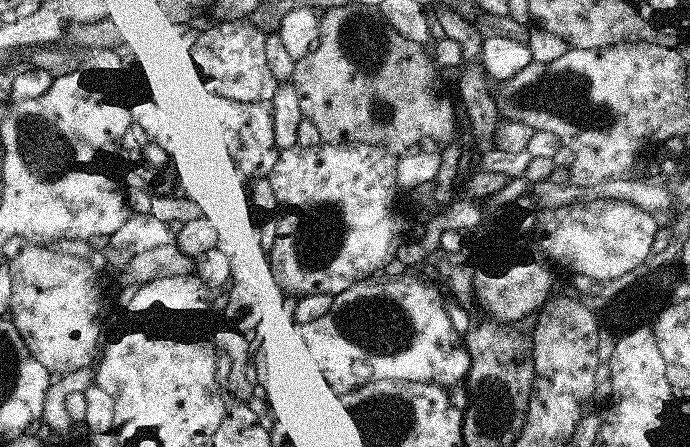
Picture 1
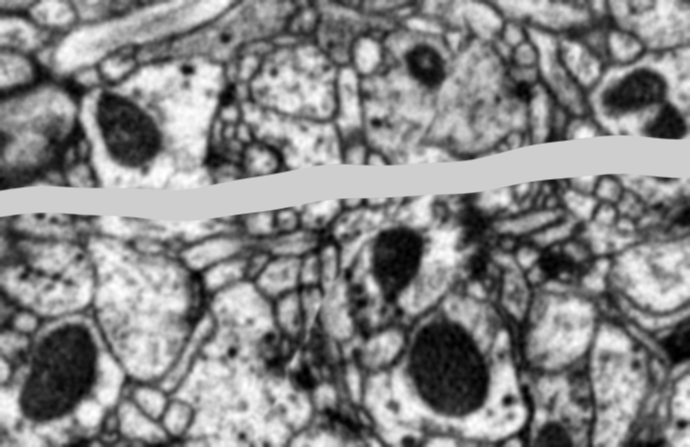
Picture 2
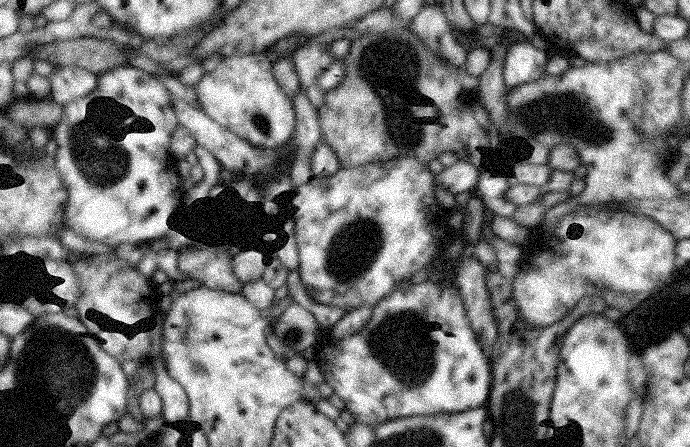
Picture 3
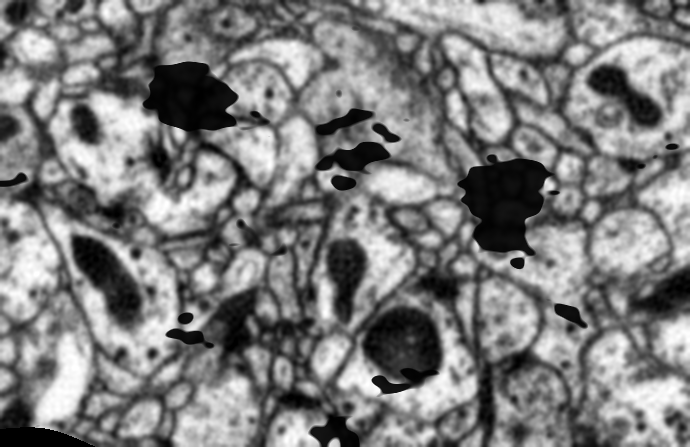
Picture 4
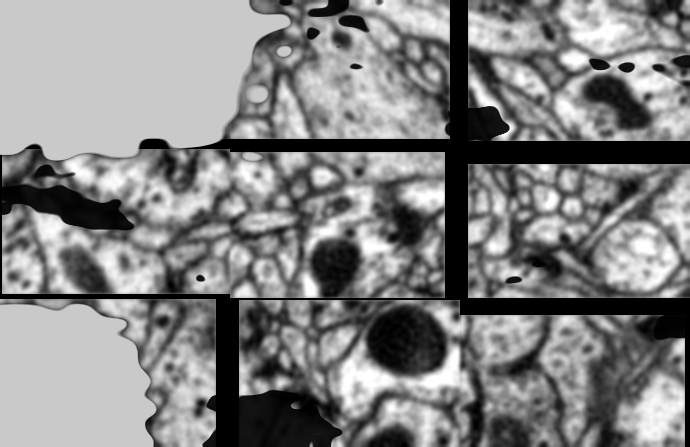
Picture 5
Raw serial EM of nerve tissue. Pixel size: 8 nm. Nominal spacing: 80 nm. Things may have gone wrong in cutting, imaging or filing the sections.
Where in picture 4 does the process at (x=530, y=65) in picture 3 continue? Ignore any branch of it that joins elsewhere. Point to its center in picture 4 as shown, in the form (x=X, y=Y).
(x=516, y=75)

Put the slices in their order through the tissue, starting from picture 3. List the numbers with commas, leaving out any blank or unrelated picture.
3, 1, 2, 5, 4

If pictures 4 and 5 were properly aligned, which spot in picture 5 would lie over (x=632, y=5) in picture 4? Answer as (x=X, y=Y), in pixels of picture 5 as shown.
(x=640, y=17)

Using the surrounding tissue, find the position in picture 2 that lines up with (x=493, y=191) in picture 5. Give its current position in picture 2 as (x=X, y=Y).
(x=525, y=191)

